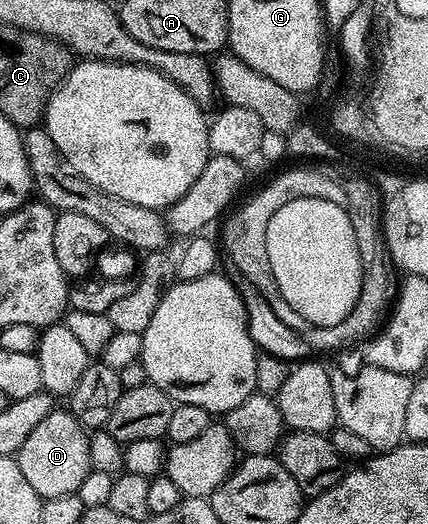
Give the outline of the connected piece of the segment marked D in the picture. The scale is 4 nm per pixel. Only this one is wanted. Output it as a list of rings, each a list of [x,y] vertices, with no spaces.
[[[52,411],[29,431],[25,443],[21,443],[17,460],[21,475],[25,475],[29,487],[33,487],[39,497],[46,499],[79,492],[81,483],[85,483],[85,475],[92,470],[88,436],[88,430],[69,411]]]

